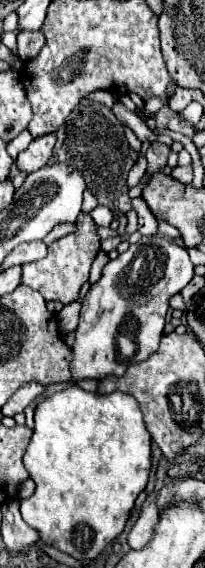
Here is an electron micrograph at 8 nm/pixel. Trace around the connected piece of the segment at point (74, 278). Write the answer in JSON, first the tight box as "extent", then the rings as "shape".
{"extent":[22,213,100,305],"shape":[[[80,213],[78,217],[78,233],[66,235],[48,247],[48,255],[40,261],[22,265],[22,283],[40,291],[46,301],[60,301],[64,305],[78,299],[82,285],[88,281],[90,265],[100,251],[100,237],[96,235],[94,221],[88,213]]]}

